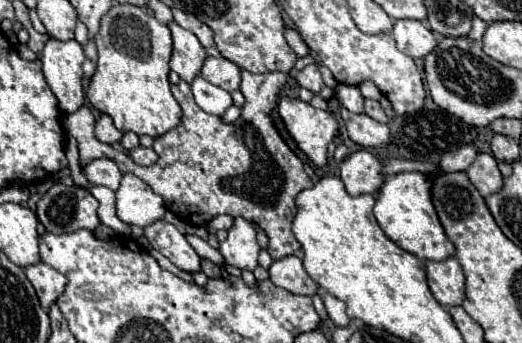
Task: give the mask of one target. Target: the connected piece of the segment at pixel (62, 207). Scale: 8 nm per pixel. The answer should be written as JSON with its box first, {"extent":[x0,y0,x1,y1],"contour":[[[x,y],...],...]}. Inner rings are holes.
{"extent":[36,182,100,234],"contour":[[[56,182],[38,202],[36,216],[46,230],[54,234],[76,232],[80,228],[96,230],[100,220],[96,216],[98,200],[84,188],[64,186]]]}

